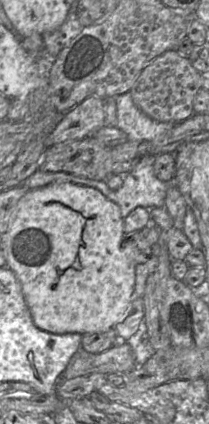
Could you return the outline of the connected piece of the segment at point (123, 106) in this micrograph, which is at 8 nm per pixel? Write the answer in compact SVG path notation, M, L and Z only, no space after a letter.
M131 92L115 97L116 126L124 131L128 141L150 141L164 136L176 123L158 122L143 113L134 103Z

